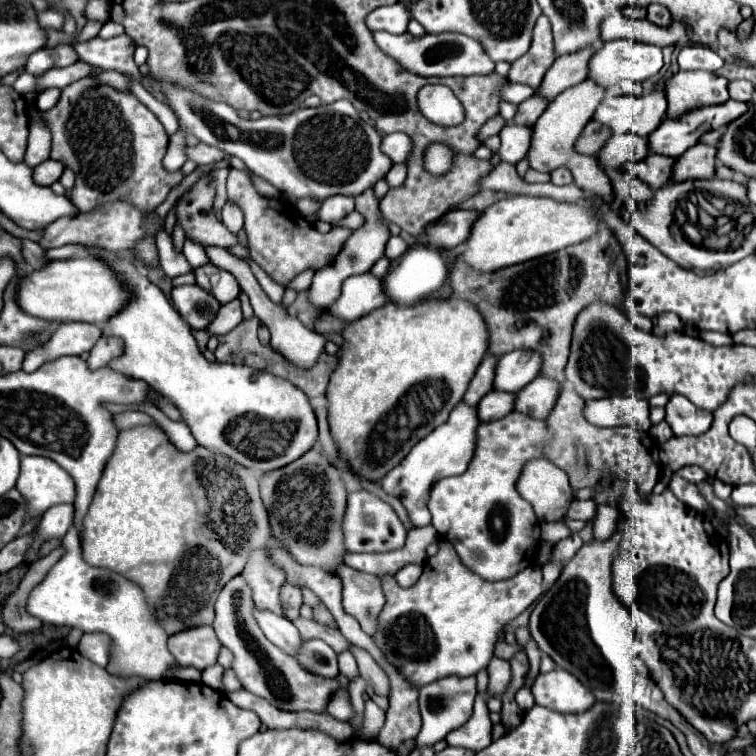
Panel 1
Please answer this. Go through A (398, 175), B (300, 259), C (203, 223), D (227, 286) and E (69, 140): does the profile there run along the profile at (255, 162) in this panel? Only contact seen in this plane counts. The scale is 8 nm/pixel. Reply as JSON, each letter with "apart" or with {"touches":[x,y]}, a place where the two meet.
{"A":{"touches":[389,170]},"B":{"touches":[287,200]},"C":"apart","D":"apart","E":{"touches":[164,157]}}

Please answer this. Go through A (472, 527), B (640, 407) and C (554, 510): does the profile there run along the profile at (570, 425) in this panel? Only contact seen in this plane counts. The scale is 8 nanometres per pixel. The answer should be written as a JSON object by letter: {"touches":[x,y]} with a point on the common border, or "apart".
{"A":{"touches":[550,439]},"B":{"touches":[594,423]},"C":{"touches":[562,469]}}

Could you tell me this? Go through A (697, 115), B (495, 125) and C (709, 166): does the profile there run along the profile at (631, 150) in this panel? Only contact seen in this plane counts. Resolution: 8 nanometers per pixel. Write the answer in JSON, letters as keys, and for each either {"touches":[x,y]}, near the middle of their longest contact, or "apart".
{"A":{"touches":[648,145]},"B":"apart","C":"apart"}

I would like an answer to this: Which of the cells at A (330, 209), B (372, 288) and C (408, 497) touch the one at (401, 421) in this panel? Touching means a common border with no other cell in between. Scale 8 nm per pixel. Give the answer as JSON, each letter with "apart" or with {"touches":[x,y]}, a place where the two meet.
{"A":"apart","B":{"touches":[369,312]},"C":{"touches":[421,439]}}

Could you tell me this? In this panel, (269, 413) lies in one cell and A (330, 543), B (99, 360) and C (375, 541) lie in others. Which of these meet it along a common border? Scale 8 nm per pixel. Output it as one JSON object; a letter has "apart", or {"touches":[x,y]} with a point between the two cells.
{"A":{"touches":[289,463]},"B":{"touches":[123,346]},"C":"apart"}

